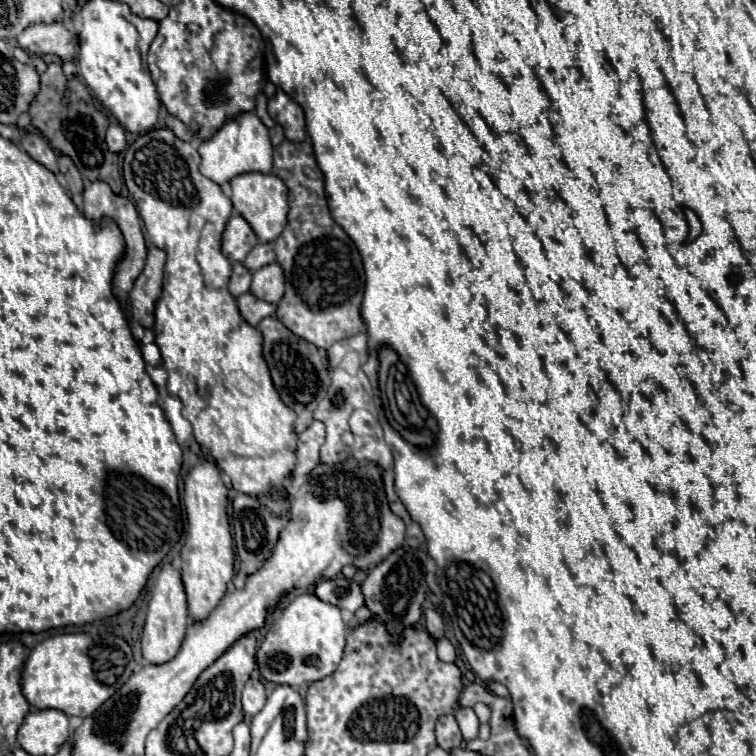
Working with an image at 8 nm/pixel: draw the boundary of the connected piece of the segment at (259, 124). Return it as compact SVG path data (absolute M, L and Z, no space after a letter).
M240 112L236 118L230 118L222 124L222 128L208 140L200 140L198 144L198 154L202 156L200 162L200 172L214 180L216 184L224 184L230 182L234 176L238 174L246 174L246 172L270 172L272 170L272 142L270 142L270 132L264 126L264 122L254 114L254 112Z

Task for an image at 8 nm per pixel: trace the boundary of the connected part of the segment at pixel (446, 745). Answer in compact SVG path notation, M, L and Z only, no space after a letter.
M440 716L436 722L436 738L438 738L438 746L444 750L454 750L460 746L462 736L460 730L456 726L454 716Z

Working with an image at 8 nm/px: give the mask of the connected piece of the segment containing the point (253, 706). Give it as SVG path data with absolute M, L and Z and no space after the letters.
M250 678L248 684L244 686L244 692L242 692L244 716L248 716L248 718L256 716L264 708L264 704L266 704L266 692L264 692L260 678Z

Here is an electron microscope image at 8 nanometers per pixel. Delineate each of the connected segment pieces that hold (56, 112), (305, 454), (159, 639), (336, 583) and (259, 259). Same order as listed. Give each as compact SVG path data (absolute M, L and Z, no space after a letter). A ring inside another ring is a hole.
M56 62L48 64L46 72L40 76L40 92L36 94L34 102L30 104L28 114L32 118L32 126L50 140L52 148L60 150L62 154L68 154L74 160L82 178L104 180L112 186L112 190L116 194L120 194L122 172L120 172L120 164L118 164L118 154L108 152L108 146L104 142L110 120L100 110L98 98L88 90L88 86L82 82L82 78L78 74L74 74L72 78L66 78L60 64L56 64ZM64 92L70 92L70 104L62 102Z
M314 420L302 434L298 434L298 464L294 468L294 476L304 476L320 464L320 446L324 444L324 434L324 424L318 420Z
M166 564L160 570L160 576L154 586L152 600L148 604L148 614L146 614L146 626L142 632L142 656L148 664L166 664L170 662L178 652L184 642L186 630L188 630L190 618L186 610L186 594L184 586L180 580L180 572L174 570L170 564Z
M344 576L320 580L314 586L314 596L346 612L356 612L364 604L364 594L360 586L354 580L348 580Z
M260 242L260 244L256 244L256 248L252 248L252 252L248 254L248 258L244 260L244 266L248 270L258 270L258 268L262 268L262 266L274 262L274 260L276 260L276 254L274 254L272 244Z

